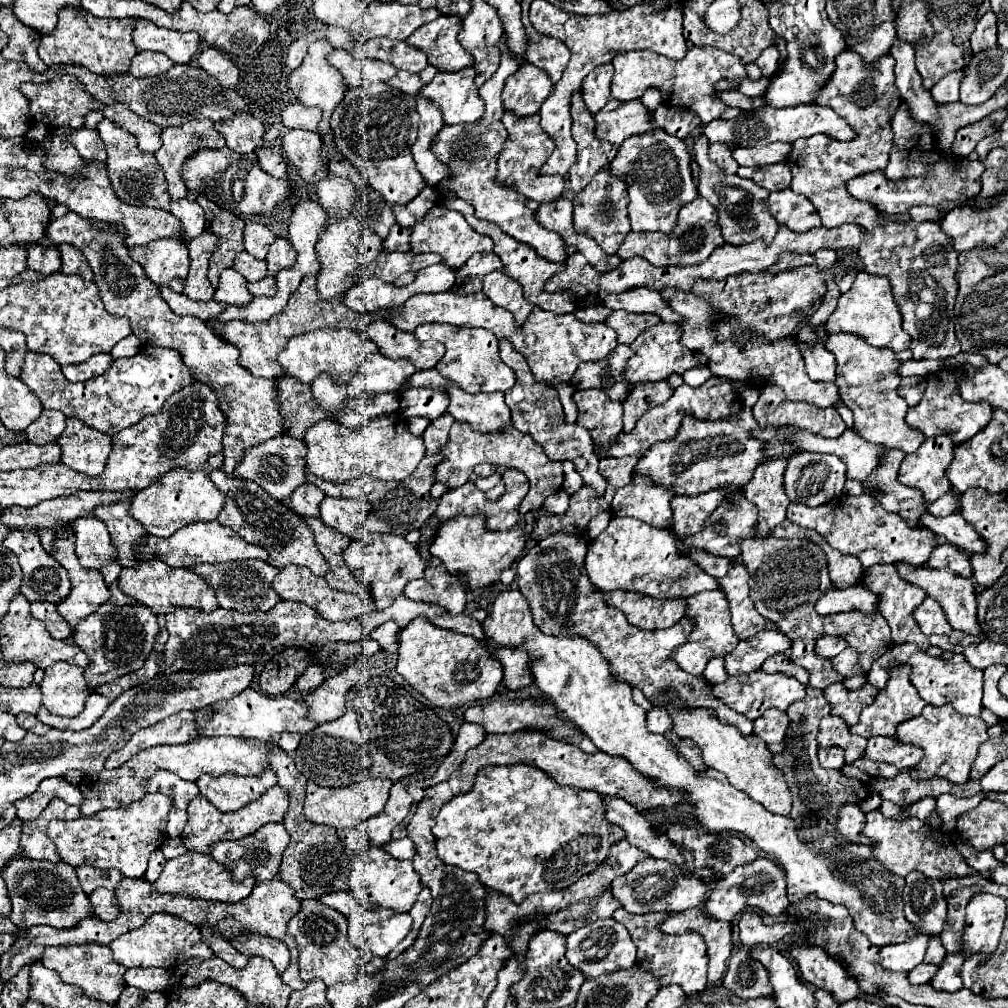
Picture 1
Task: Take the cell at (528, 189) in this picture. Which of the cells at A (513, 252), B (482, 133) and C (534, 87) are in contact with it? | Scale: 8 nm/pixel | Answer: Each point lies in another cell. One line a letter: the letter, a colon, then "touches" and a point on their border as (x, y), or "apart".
A: apart
B: touches (497, 162)
C: touches (519, 115)

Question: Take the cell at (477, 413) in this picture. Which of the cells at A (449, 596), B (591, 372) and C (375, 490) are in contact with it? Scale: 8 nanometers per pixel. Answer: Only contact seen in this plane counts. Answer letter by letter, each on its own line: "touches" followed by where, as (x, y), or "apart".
A: apart
B: apart
C: touches (452, 416)

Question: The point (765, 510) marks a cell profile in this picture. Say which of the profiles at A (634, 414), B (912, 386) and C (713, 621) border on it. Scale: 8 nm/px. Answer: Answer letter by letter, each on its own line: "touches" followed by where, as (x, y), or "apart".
A: apart
B: apart
C: apart

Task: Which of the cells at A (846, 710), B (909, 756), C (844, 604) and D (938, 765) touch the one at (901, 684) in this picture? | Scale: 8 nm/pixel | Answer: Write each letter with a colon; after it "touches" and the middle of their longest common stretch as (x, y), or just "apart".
A: touches (864, 707)
B: touches (883, 736)
C: apart
D: touches (908, 719)

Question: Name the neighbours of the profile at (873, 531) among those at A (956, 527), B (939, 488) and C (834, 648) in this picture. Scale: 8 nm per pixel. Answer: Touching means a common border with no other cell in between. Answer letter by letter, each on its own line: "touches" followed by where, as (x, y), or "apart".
A: touches (929, 530)
B: apart
C: apart

